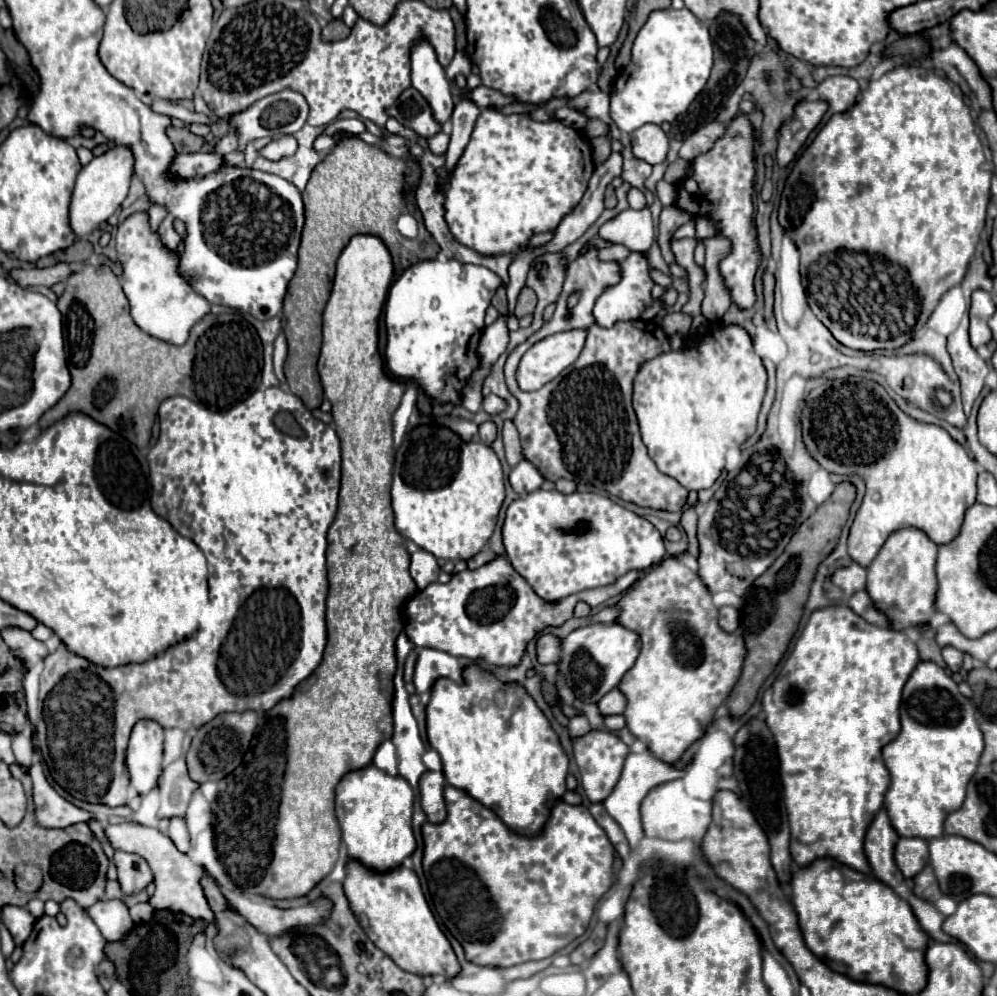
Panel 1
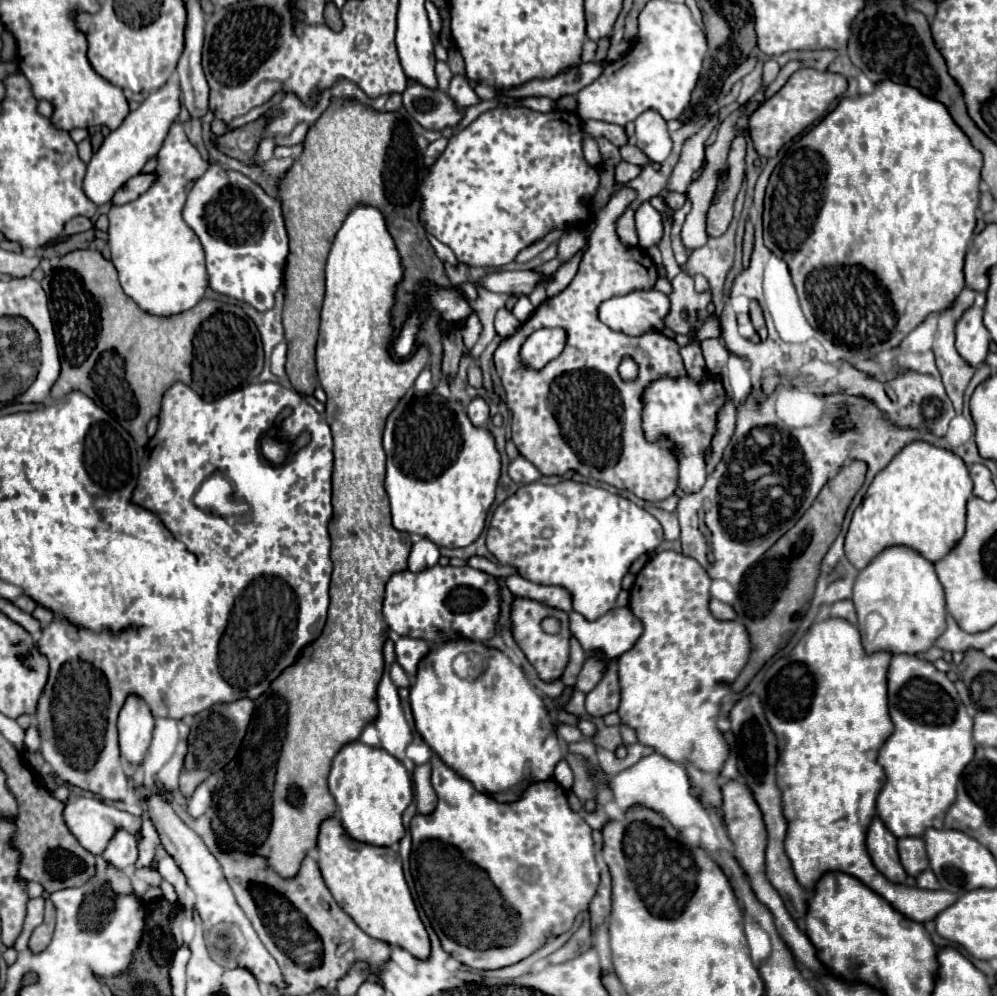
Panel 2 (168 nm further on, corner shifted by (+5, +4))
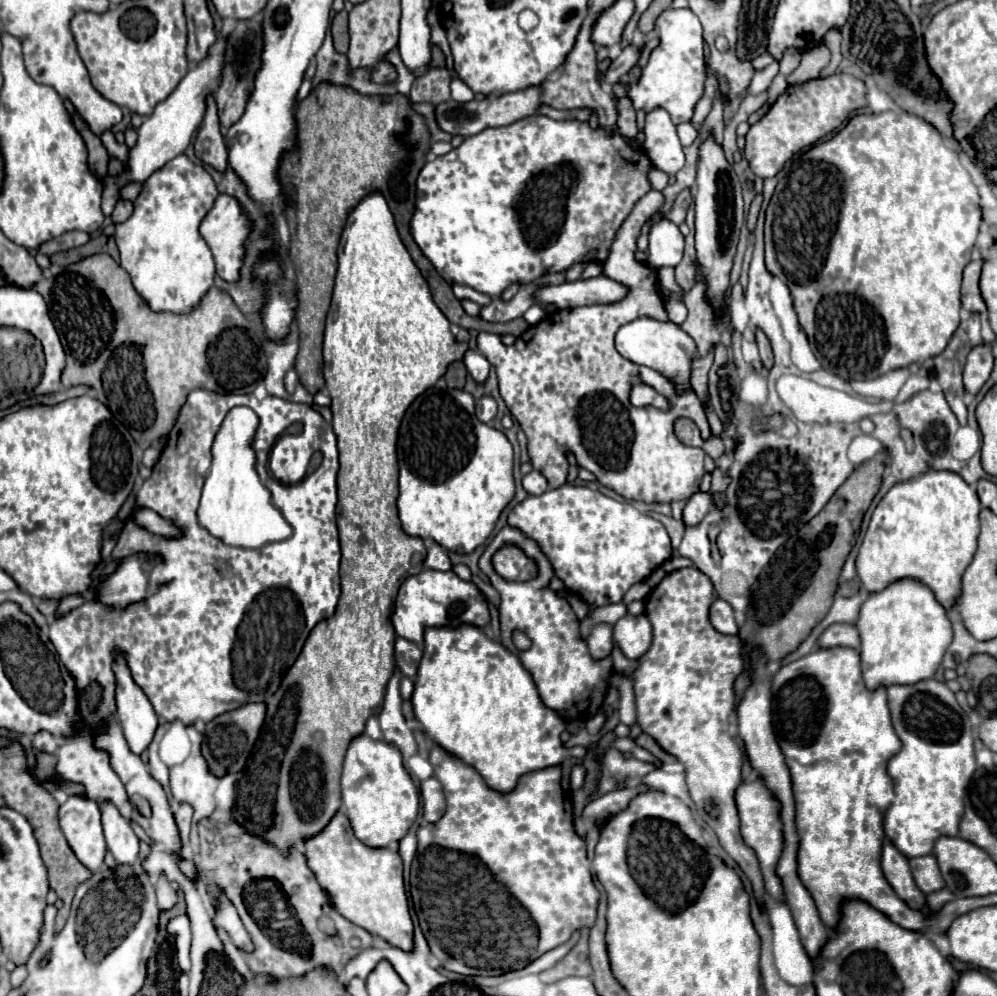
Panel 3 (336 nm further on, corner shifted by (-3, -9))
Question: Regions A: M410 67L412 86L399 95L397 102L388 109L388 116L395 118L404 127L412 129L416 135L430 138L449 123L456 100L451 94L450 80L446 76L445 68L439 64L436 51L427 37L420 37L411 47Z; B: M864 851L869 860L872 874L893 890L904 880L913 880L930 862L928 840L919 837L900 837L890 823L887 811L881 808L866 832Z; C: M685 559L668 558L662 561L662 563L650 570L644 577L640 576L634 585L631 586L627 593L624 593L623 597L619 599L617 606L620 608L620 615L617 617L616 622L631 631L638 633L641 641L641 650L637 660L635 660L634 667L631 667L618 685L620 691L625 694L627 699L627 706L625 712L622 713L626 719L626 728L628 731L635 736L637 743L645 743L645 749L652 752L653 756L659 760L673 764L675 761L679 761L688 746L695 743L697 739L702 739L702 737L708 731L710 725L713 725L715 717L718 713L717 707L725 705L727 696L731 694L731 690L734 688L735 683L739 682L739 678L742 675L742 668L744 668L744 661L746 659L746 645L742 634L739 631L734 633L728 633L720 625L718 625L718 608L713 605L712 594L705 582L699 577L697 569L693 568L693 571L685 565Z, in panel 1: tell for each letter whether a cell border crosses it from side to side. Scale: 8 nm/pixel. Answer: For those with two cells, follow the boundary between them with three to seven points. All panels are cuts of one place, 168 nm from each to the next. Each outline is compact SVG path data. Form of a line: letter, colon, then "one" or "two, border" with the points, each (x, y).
A: two, border (412, 85), (425, 99), (432, 110), (434, 118), (443, 125)
B: two, border (900, 837), (895, 844), (893, 857), (905, 878)
C: one

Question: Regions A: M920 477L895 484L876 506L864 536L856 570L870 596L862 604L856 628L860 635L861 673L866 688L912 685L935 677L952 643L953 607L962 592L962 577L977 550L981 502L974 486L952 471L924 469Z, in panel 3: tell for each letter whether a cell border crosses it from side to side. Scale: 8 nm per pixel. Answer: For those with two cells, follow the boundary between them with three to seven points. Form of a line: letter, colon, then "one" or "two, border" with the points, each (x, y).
A: two, border (871, 593), (881, 590), (897, 579), (912, 577), (921, 581), (931, 591), (951, 618)

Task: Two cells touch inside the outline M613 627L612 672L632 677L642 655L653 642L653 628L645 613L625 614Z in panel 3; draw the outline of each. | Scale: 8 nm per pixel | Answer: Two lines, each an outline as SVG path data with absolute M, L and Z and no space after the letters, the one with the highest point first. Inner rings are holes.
M627 613L612 627L613 643L631 660L639 660L653 642L652 623L645 613Z
M615 643L612 644L611 656L613 662L612 672L618 673L624 677L632 677L634 671L637 669L638 662L631 660L624 656L622 650Z

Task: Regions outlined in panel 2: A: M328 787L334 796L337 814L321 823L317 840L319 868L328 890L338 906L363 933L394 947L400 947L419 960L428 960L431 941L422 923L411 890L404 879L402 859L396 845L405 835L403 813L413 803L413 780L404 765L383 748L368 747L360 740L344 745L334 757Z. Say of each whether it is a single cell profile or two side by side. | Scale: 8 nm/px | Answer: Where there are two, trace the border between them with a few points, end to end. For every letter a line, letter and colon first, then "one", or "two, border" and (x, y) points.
A: two, border (337, 816), (341, 826), (355, 840), (378, 846), (392, 845), (395, 847)

